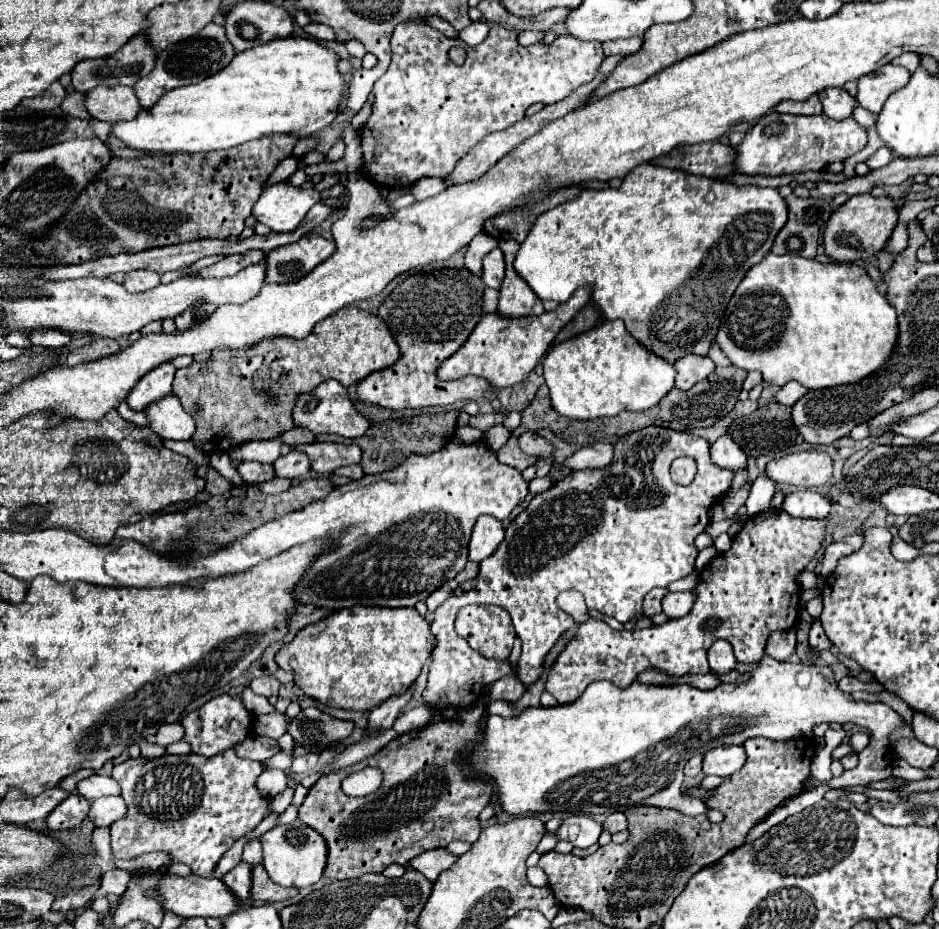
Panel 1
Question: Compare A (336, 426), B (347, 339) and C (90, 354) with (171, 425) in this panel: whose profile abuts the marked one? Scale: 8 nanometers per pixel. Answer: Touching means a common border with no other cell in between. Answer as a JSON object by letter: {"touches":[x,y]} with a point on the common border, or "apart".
{"A":"apart","B":{"touches":[188,412]},"C":"apart"}

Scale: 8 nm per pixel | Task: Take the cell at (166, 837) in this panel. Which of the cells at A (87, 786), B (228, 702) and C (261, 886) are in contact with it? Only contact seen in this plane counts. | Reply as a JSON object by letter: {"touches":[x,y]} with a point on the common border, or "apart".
{"A":{"touches":[118,784]},"B":{"touches":[211,756]},"C":"apart"}

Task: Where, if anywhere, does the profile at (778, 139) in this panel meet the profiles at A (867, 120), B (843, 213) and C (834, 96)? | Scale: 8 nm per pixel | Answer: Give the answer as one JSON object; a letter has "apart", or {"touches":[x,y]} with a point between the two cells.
{"A":{"touches":[859,124]},"B":"apart","C":{"touches":[834,118]}}

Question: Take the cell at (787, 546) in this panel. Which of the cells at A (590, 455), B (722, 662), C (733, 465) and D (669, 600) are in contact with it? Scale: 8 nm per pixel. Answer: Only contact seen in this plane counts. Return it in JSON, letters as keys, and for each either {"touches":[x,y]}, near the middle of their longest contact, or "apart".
{"A":"apart","B":{"touches":[713,644]},"C":"apart","D":{"touches":[689,610]}}

